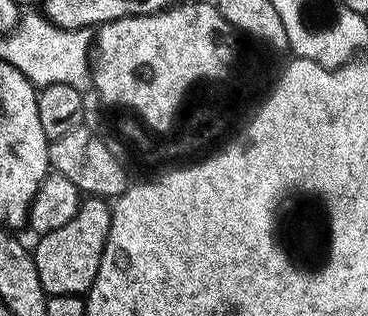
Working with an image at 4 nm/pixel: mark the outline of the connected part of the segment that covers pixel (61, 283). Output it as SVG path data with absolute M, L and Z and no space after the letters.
M96 197L82 198L79 209L67 225L55 229L55 233L47 233L36 240L37 247L32 248L35 269L39 269L39 281L43 281L45 294L50 295L80 295L84 296L91 289L95 277L99 273L99 261L103 257L103 249L107 245L107 233L111 229L112 206L104 199Z

